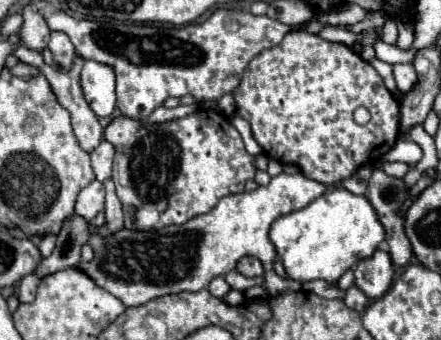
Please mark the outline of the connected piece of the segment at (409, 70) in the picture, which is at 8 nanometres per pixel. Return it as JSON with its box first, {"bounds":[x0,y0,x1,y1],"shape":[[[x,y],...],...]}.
{"bounds":[393,64,417,94],"shape":[[[395,64],[393,78],[395,78],[399,92],[403,92],[403,94],[407,94],[417,84],[417,72],[415,72],[413,64]]]}

